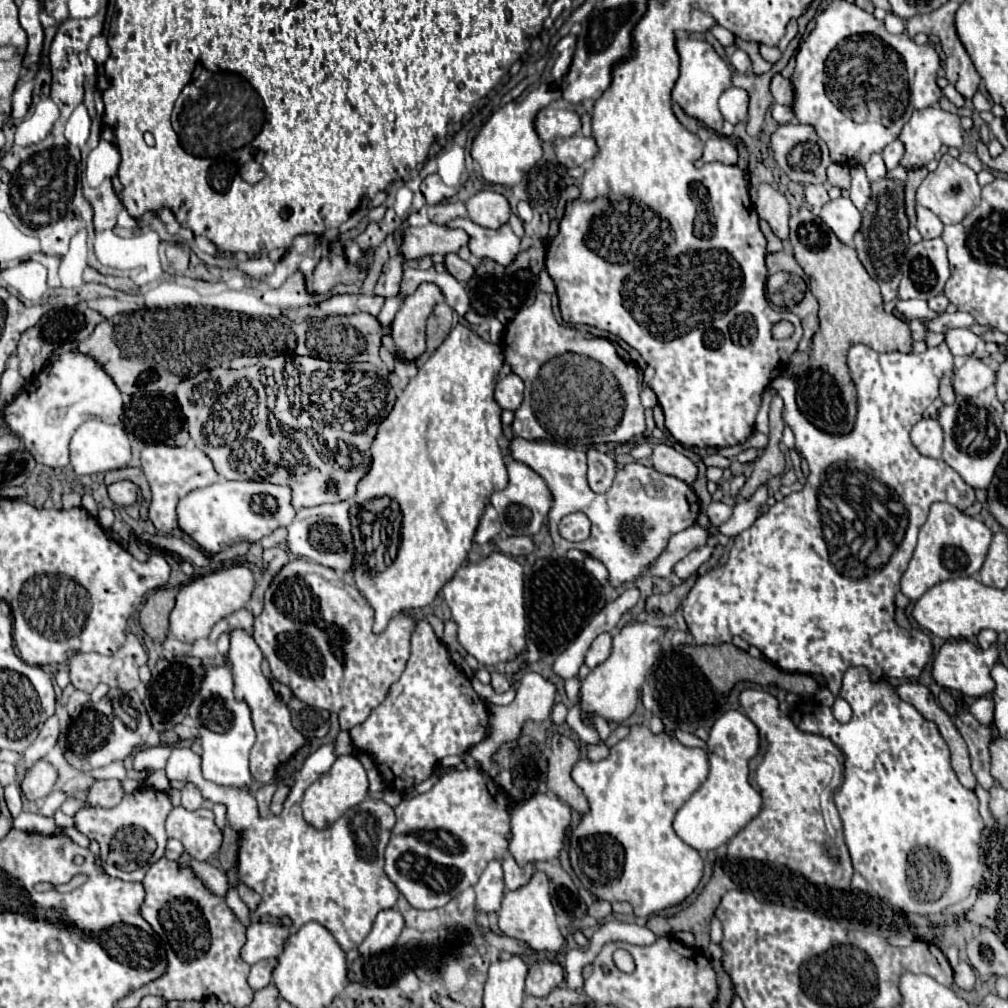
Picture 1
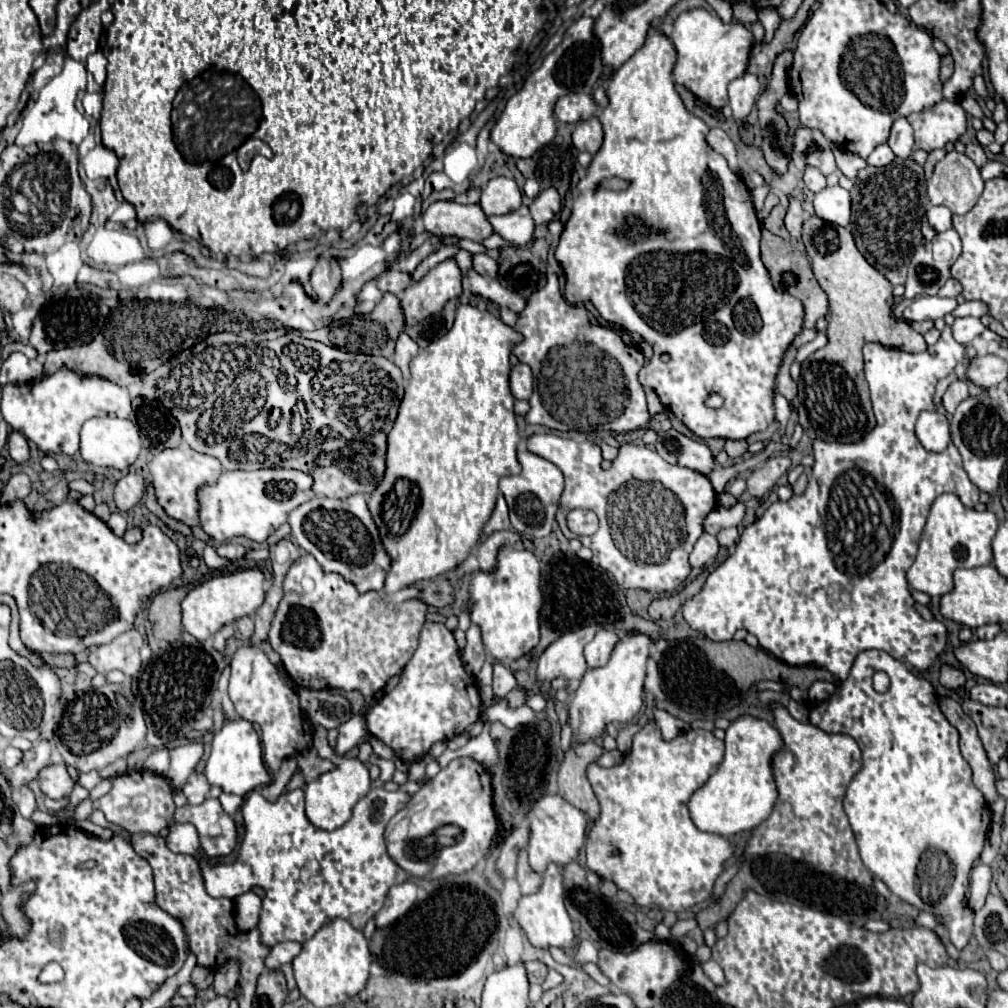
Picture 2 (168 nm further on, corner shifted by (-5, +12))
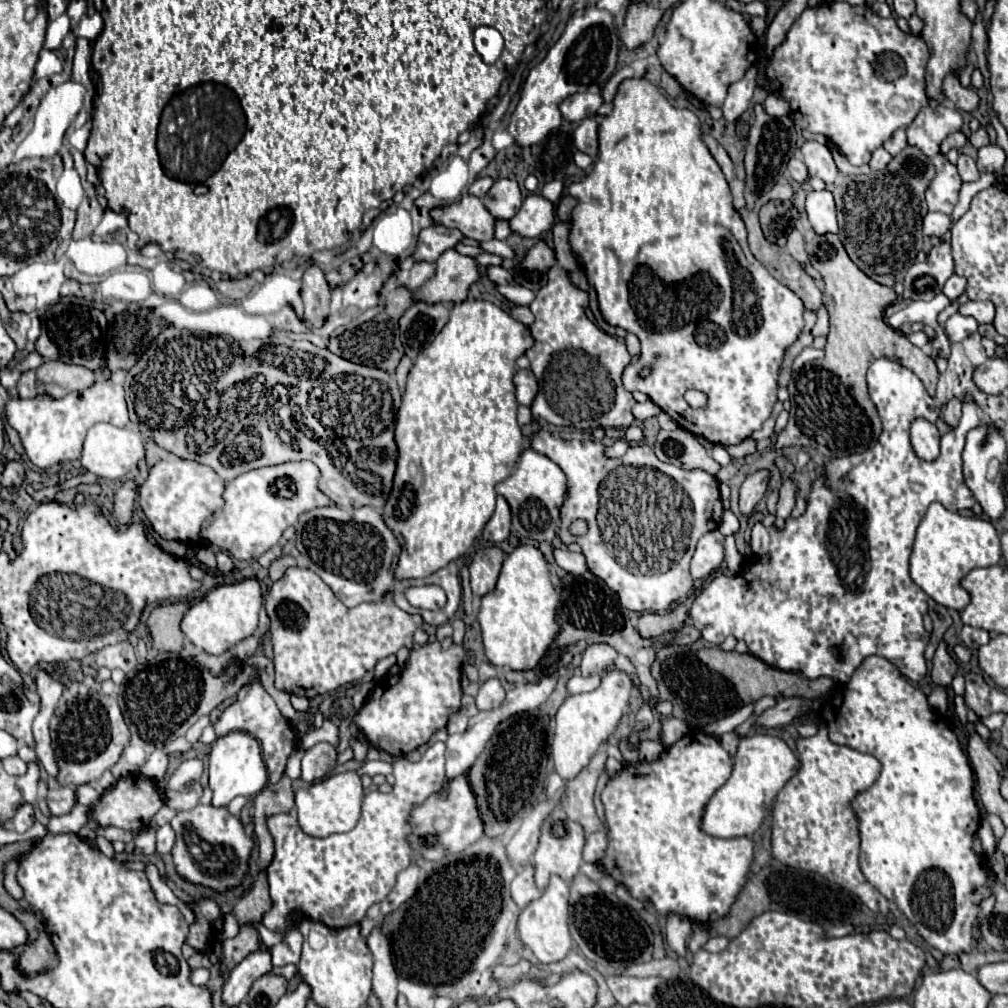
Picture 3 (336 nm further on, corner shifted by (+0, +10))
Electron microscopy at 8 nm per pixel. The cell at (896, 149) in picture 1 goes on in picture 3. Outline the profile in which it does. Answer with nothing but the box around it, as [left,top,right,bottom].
[884,128,908,156]

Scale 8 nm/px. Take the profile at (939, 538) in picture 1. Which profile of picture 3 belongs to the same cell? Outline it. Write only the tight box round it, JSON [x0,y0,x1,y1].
[910,502,1000,612]

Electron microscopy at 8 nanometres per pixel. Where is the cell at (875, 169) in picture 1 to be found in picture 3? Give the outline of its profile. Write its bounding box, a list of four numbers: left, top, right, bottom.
[870,148,892,170]

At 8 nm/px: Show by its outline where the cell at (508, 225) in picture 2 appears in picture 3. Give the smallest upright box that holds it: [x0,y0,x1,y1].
[510,194,554,238]

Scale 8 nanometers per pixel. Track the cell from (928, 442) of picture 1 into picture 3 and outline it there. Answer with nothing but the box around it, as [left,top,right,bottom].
[910,418,940,460]

